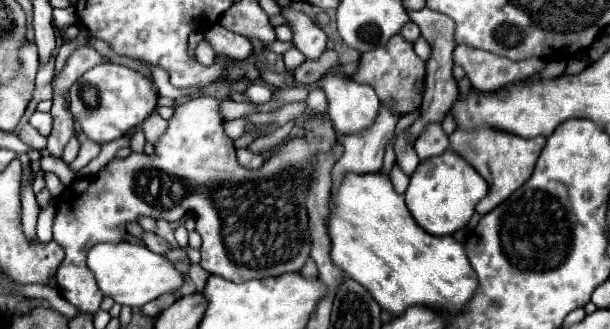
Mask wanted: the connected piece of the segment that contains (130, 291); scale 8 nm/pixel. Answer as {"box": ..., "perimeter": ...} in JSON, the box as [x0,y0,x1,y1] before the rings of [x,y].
{"box":[88,242,182,308],"perimeter":[[[118,242],[118,244],[94,244],[88,250],[88,268],[94,272],[98,288],[104,296],[110,296],[120,306],[142,308],[146,302],[156,300],[162,294],[176,292],[182,286],[182,274],[174,264],[160,254],[150,252],[140,242]]]}

